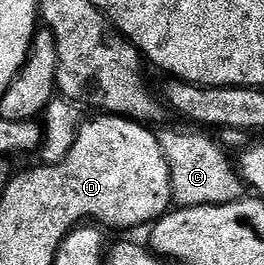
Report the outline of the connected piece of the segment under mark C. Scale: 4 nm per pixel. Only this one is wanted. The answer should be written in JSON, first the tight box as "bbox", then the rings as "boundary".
{"bbox":[158,129,245,208],"boundary":[[[173,129],[160,130],[158,137],[164,157],[171,171],[172,202],[178,208],[201,205],[222,205],[241,199],[245,191],[244,181],[233,169],[225,155],[226,150],[213,138],[205,135],[181,133]]]}

